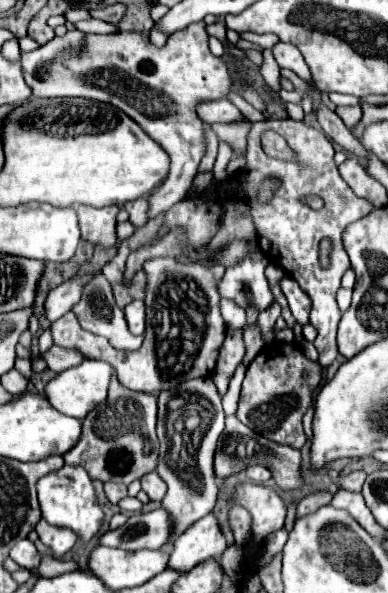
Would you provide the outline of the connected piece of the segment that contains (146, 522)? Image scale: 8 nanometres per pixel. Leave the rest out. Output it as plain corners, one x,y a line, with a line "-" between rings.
158,508
154,512
130,516
122,528
100,536
100,544
122,550
160,550
170,542
172,534
172,516
168,514
168,510

